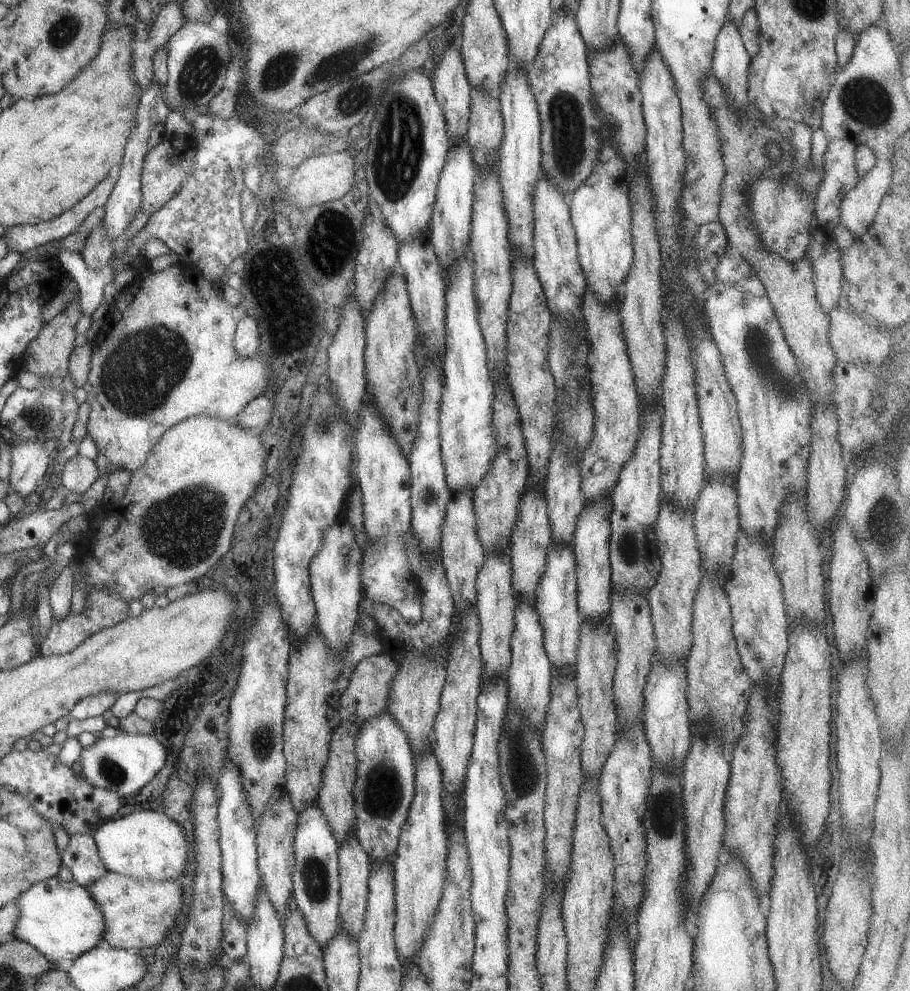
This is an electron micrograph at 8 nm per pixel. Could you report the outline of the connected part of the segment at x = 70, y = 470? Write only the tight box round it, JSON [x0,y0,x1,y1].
[60,454,98,495]

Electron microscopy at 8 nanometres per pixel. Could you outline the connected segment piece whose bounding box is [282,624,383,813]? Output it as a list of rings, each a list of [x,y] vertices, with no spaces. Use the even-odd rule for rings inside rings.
[[[355,624],[343,653],[333,653],[316,632],[315,626],[303,639],[292,640],[289,648],[282,720],[282,753],[286,762],[284,790],[298,813],[316,800],[322,768],[327,760],[330,734],[340,721],[340,694],[346,688],[350,672],[362,658],[383,652],[377,634],[366,635],[358,628]]]

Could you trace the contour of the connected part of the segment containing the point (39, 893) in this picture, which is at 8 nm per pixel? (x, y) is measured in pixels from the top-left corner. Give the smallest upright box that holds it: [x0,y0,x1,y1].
[10,877,104,960]

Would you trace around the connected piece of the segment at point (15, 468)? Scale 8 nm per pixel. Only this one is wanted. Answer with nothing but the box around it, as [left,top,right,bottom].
[7,439,47,498]

